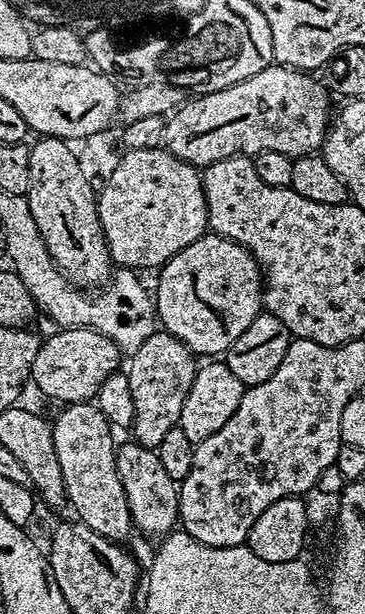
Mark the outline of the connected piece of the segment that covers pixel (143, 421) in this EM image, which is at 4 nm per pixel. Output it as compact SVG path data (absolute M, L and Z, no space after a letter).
M156 329L141 347L129 356L125 373L129 377L129 390L133 392L133 421L129 428L134 442L142 447L157 449L165 433L179 425L181 405L185 405L185 397L189 397L189 385L193 385L193 377L197 370L197 356L177 337L169 332Z

